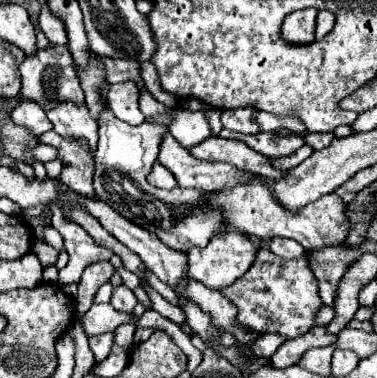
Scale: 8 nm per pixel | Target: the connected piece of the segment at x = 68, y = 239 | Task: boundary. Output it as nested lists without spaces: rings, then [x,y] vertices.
[[[55,203],[38,204],[36,206],[23,209],[23,218],[29,221],[33,217],[38,217],[44,211],[45,207],[53,210],[53,228],[63,236],[65,240],[65,250],[69,254],[69,264],[63,268],[57,276],[61,286],[67,286],[71,282],[79,282],[81,274],[87,266],[109,260],[113,256],[113,250],[97,244],[81,226],[67,222],[63,214],[59,212],[59,207]]]

